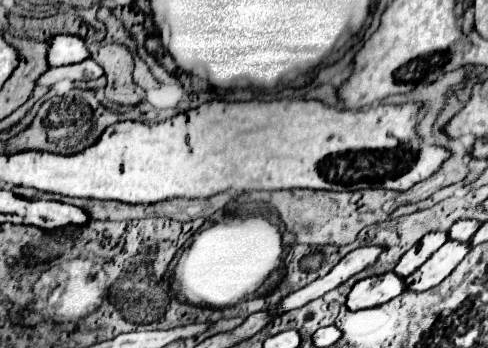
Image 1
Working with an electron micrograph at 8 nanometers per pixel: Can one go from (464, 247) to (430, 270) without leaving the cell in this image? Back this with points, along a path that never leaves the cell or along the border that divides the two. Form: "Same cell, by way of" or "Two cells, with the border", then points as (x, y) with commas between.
Same cell, by way of (447, 260)

